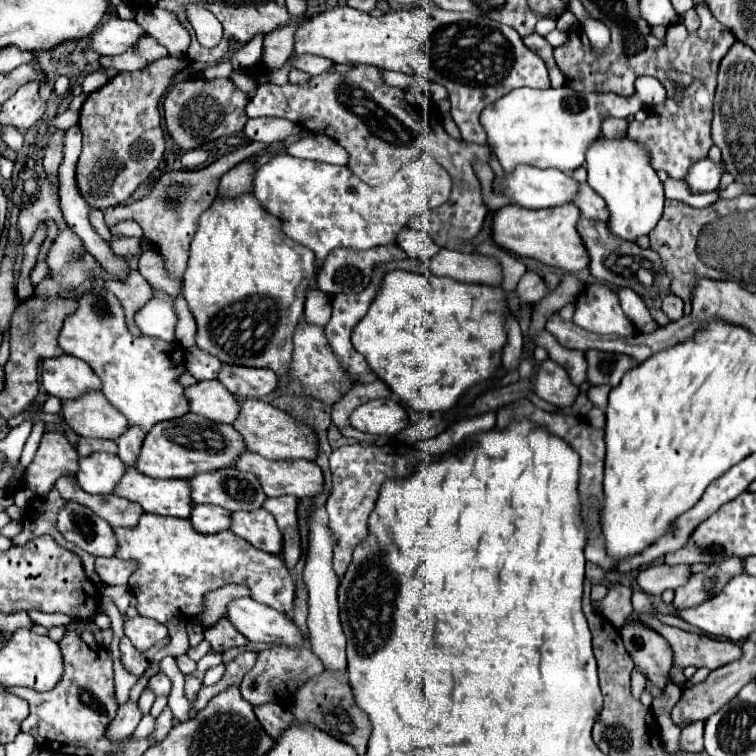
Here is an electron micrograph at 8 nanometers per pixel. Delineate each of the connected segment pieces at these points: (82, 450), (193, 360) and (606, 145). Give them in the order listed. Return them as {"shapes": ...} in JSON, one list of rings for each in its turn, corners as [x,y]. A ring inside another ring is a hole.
{"shapes":[[[[78,438],[76,450],[80,456],[88,456],[92,452],[118,452],[114,440],[102,440],[102,438]]],[[[192,346],[186,350],[186,370],[196,380],[212,380],[216,378],[222,362],[214,356],[208,356],[204,350],[198,350],[198,346]]],[[[598,138],[594,142],[594,146],[588,148],[586,152],[586,170],[588,170],[588,184],[604,198],[606,208],[610,212],[608,216],[608,230],[610,234],[628,240],[628,242],[636,242],[640,236],[650,234],[650,230],[658,224],[658,220],[662,218],[662,208],[664,208],[664,190],[662,190],[662,182],[656,176],[654,168],[650,166],[648,158],[646,158],[646,150],[640,144],[630,142],[628,138],[620,140],[620,142],[610,142],[604,138]]]]}

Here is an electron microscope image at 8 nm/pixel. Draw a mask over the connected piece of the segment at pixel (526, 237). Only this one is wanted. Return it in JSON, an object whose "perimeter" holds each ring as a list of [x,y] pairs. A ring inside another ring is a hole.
{"perimeter":[[[566,204],[566,210],[564,206],[542,210],[504,206],[492,218],[492,240],[506,250],[512,250],[520,256],[536,258],[546,266],[562,268],[566,272],[580,272],[582,268],[588,266],[588,254],[582,244],[582,238],[578,238],[576,232],[578,216],[580,210],[574,204]]]}

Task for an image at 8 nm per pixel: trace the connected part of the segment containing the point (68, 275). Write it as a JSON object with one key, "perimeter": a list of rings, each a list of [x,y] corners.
{"perimeter":[[[70,226],[58,230],[56,240],[50,244],[46,264],[48,264],[48,276],[34,288],[36,298],[60,298],[60,292],[76,290],[90,278],[101,278],[105,281],[118,280],[112,274],[104,272],[102,266],[92,258],[92,254],[84,254],[82,264],[70,264],[70,252],[76,248],[76,244],[82,244],[82,238],[70,230]]]}

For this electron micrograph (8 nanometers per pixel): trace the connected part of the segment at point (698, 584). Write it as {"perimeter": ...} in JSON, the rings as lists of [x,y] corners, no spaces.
{"perimeter":[[[726,556],[726,558],[720,558],[718,562],[712,562],[704,572],[692,574],[690,580],[682,588],[676,588],[674,606],[676,608],[696,606],[702,600],[718,594],[730,578],[744,572],[742,562],[744,558]]]}

